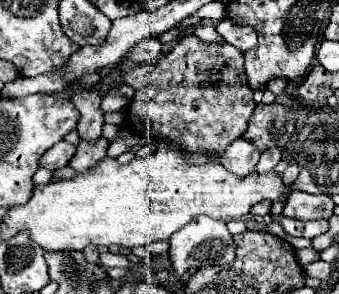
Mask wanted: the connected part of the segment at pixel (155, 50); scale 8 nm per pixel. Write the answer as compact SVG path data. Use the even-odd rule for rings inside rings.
M144 40L132 48L128 58L136 64L156 64L162 58L162 44L160 40Z

